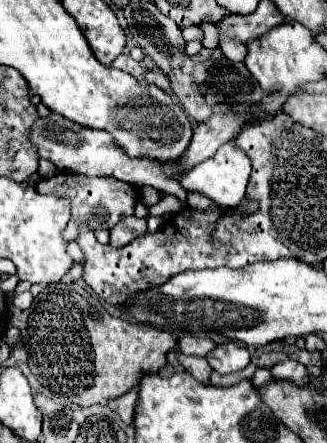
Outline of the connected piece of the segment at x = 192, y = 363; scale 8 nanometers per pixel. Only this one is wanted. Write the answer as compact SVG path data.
M177 355L177 361L185 367L187 373L191 373L197 381L201 383L209 383L209 375L213 373L213 369L209 367L205 357L193 357L193 355Z

